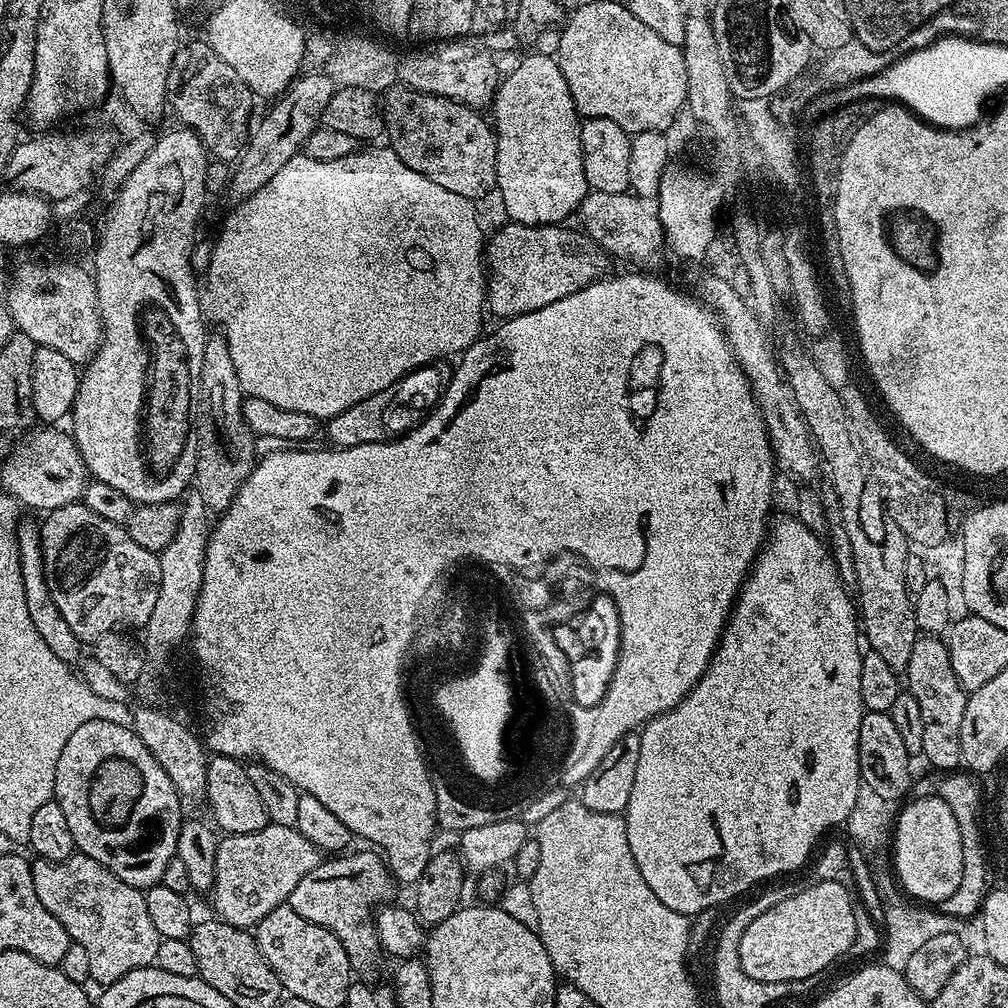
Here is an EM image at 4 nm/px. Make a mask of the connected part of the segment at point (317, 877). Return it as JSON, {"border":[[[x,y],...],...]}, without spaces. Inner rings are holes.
{"border":[[[352,852],[336,854],[331,858],[321,859],[320,865],[290,894],[287,907],[292,908],[306,922],[314,922],[342,942],[346,954],[350,958],[353,969],[368,968],[376,960],[376,955],[381,955],[380,938],[376,933],[374,923],[374,909],[383,905],[392,896],[394,879],[385,861],[375,856],[372,852]]]}

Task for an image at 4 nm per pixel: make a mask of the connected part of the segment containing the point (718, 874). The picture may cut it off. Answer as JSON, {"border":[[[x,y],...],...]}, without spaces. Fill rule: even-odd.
{"border":[[[788,514],[781,520],[775,520],[771,521],[767,529],[766,543],[760,549],[752,571],[748,573],[748,579],[736,598],[736,607],[732,609],[708,669],[690,690],[690,694],[678,702],[678,706],[649,720],[640,732],[638,770],[634,773],[630,802],[623,813],[626,838],[630,838],[630,854],[634,854],[634,862],[638,862],[638,870],[642,870],[642,878],[646,878],[646,886],[654,890],[654,895],[665,906],[670,906],[670,910],[689,918],[695,918],[707,908],[716,908],[742,895],[759,880],[768,880],[771,876],[780,876],[783,872],[802,867],[816,839],[827,828],[849,819],[862,783],[858,762],[858,732],[866,709],[860,693],[862,632],[858,627],[858,610],[853,597],[852,600],[848,597],[851,596],[849,589],[844,587],[839,577],[838,566],[832,560],[829,545],[796,519],[795,515]]]}

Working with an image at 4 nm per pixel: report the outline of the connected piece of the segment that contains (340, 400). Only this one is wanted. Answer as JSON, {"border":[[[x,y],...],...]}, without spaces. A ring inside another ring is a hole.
{"border":[[[380,146],[365,147],[368,148],[365,152],[357,150],[351,152],[346,158],[334,158],[334,162],[318,162],[303,154],[290,158],[290,162],[286,162],[286,166],[282,166],[282,170],[278,170],[278,174],[274,174],[274,178],[270,178],[270,182],[266,182],[262,190],[258,190],[247,200],[237,203],[236,209],[229,214],[228,221],[225,222],[224,229],[221,230],[220,237],[217,238],[216,245],[212,248],[212,257],[209,255],[206,260],[208,277],[202,280],[200,309],[204,312],[205,321],[209,325],[220,324],[219,331],[230,346],[230,358],[234,358],[234,370],[238,370],[238,382],[242,386],[245,397],[262,398],[266,402],[271,402],[273,406],[282,406],[282,410],[310,414],[317,422],[326,422],[331,416],[342,414],[342,410],[350,410],[354,402],[362,402],[362,398],[370,398],[370,394],[378,394],[378,390],[386,390],[386,386],[398,382],[398,378],[402,378],[415,368],[448,358],[444,356],[454,355],[455,357],[457,354],[463,354],[475,340],[480,339],[482,335],[480,323],[483,322],[485,313],[483,311],[480,313],[476,308],[483,309],[486,304],[486,268],[482,263],[482,236],[480,240],[480,220],[476,217],[477,205],[473,201],[462,198],[462,194],[450,194],[450,190],[438,186],[438,182],[430,182],[430,178],[418,174],[418,170],[410,170],[410,166],[406,166],[406,162],[402,162],[402,158],[398,158],[398,154],[394,154],[391,147],[376,147]]]}

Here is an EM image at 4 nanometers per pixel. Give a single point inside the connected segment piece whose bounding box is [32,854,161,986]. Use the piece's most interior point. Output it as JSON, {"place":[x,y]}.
{"place":[98,911]}

